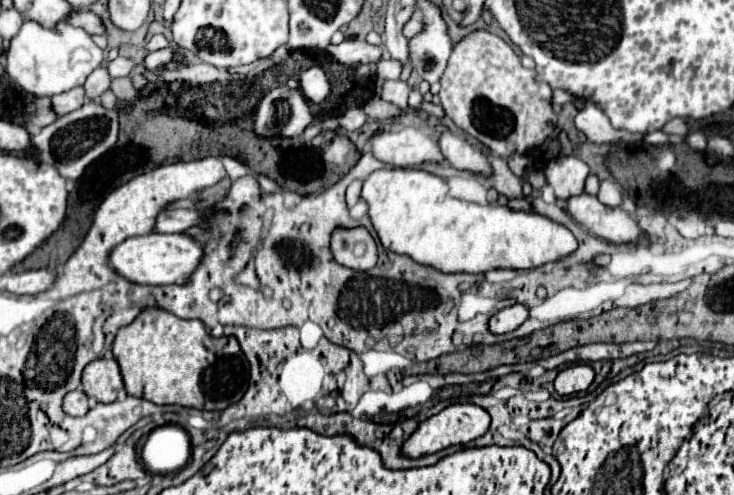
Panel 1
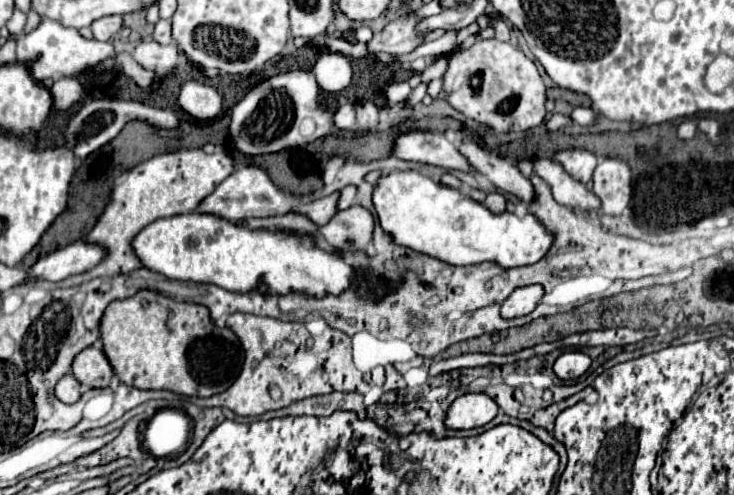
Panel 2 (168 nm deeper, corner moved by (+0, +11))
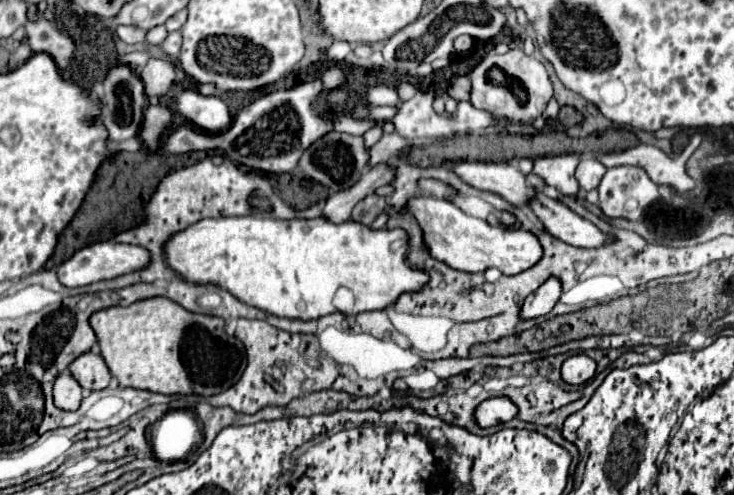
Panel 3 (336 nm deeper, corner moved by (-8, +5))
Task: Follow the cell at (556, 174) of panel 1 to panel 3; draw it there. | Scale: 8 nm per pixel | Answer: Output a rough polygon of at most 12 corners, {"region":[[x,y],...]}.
{"region":[[587,156],[579,162],[575,178],[583,190],[599,186],[607,168]]}

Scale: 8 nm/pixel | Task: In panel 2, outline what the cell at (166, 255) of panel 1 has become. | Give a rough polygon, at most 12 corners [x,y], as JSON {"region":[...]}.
{"region":[[199,212],[133,238],[173,280],[339,294],[341,254]]}

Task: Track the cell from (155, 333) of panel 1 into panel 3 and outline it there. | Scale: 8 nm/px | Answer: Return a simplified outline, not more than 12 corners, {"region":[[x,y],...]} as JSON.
{"region":[[169,298],[89,318],[85,390],[213,396],[247,366],[223,318]]}

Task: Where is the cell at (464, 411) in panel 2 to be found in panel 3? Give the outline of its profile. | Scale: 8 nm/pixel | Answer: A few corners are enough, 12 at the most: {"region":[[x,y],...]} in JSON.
{"region":[[507,396],[485,400],[475,418],[481,428],[509,422],[519,412]]}

